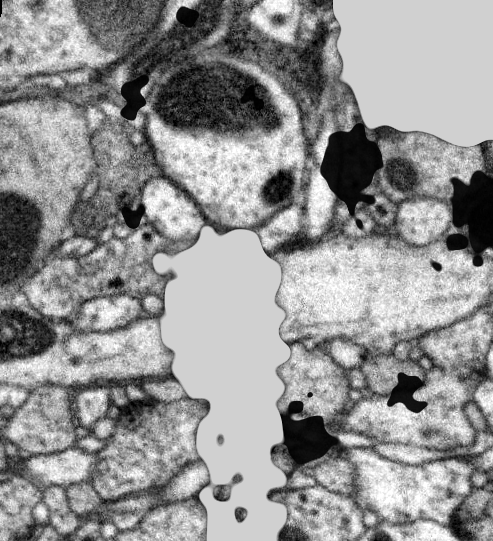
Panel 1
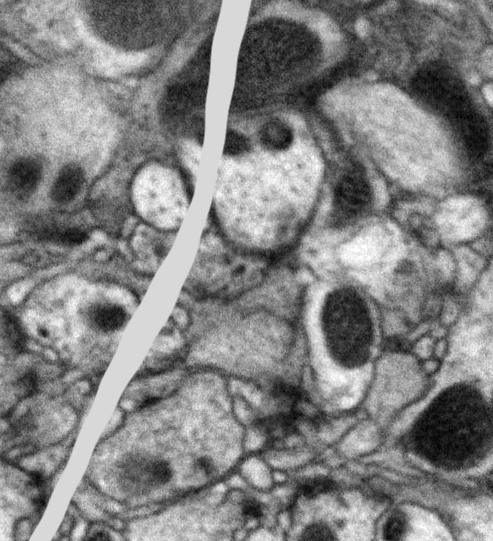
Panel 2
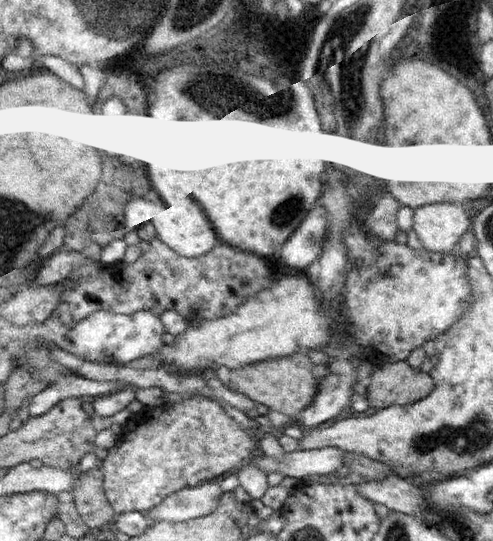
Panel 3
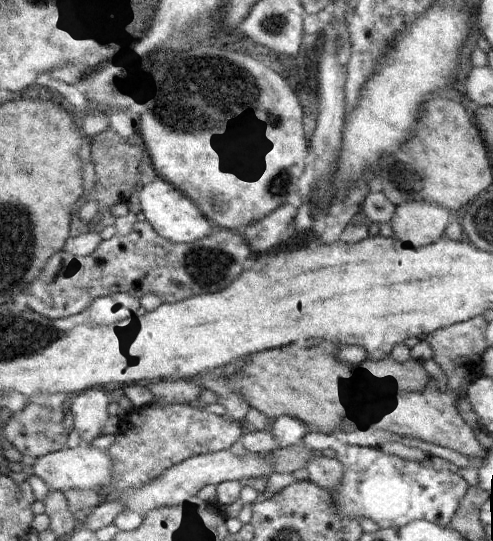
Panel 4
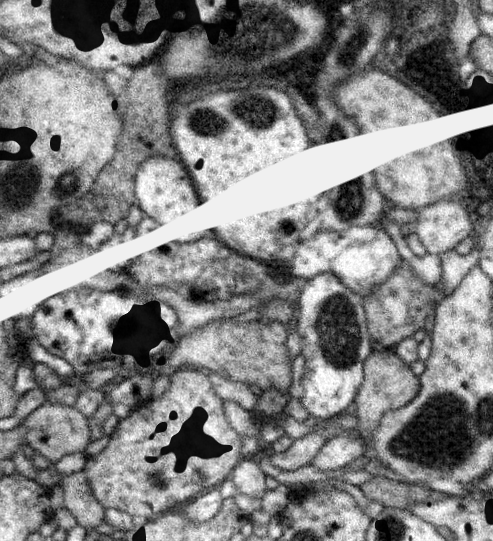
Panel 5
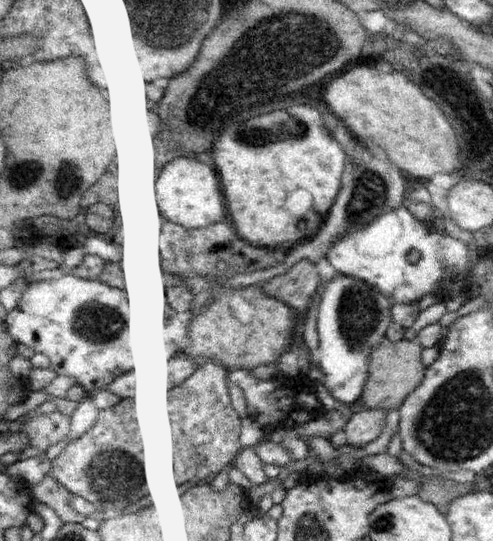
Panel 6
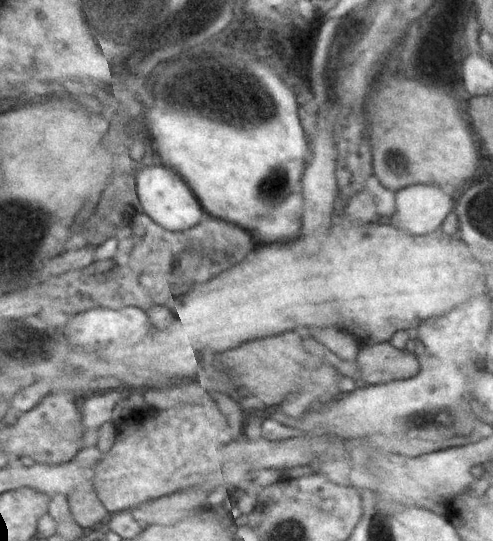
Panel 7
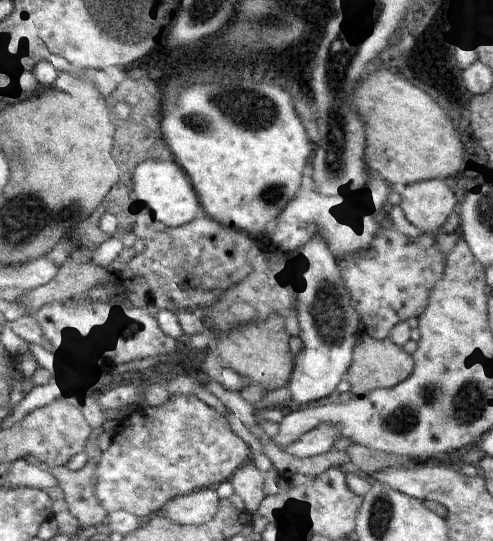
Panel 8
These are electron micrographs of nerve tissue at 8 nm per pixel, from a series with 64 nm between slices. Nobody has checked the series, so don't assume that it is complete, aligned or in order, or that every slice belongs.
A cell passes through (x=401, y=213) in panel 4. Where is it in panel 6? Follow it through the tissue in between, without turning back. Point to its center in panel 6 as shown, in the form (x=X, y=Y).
(x=475, y=205)

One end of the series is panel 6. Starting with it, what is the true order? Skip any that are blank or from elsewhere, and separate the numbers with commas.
6, 2, 5, 8, 3, 7, 1, 4

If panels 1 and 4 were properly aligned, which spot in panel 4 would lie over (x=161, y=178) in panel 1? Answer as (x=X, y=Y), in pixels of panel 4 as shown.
(x=161, y=178)

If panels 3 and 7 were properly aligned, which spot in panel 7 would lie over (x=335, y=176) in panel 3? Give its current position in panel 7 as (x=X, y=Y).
(x=319, y=160)

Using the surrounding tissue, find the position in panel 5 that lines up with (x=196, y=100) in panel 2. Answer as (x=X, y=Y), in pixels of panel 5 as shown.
(x=202, y=91)

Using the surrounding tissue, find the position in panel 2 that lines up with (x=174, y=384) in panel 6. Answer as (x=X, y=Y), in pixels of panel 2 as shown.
(x=174, y=392)

